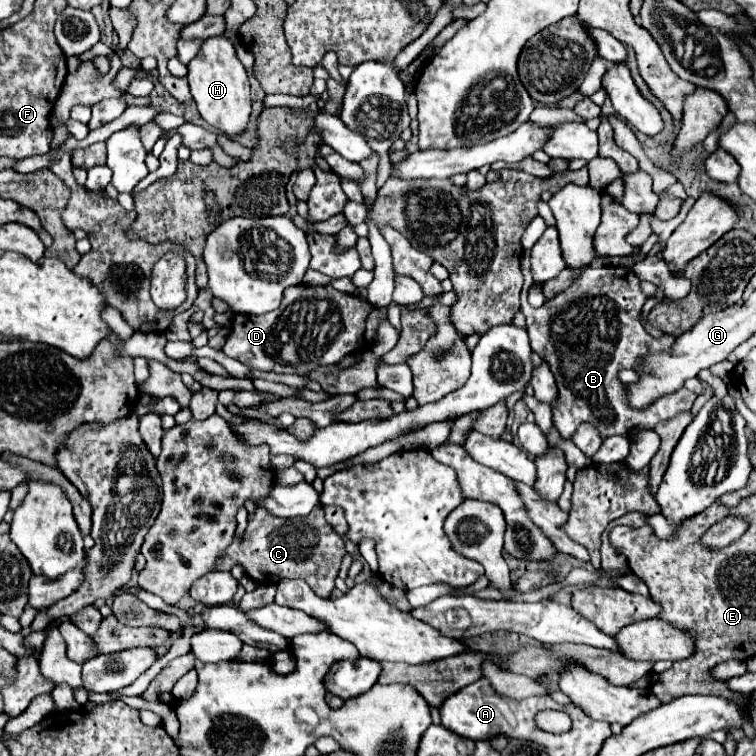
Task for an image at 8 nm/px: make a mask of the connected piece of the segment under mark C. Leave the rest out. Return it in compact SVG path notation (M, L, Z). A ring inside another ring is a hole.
M260 507L252 517L248 517L244 541L234 541L226 549L216 565L216 571L230 571L236 563L240 563L246 575L258 585L274 585L282 579L304 579L306 583L310 583L318 597L330 597L344 555L344 539L328 525L322 507L316 507L306 517L294 519L274 517Z

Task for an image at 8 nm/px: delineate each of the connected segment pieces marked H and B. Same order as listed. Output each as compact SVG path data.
M226 35L210 37L202 43L198 55L188 63L188 81L198 111L208 123L226 131L228 135L238 135L244 131L252 105L250 83L244 65L236 57L236 45Z
M530 253L522 255L522 307L520 311L528 323L528 337L532 351L536 351L556 377L560 391L560 401L554 407L554 427L564 439L572 439L578 425L590 423L600 431L600 437L610 435L632 437L636 431L646 431L656 427L664 419L688 411L696 399L688 389L678 389L670 395L662 395L644 409L632 409L628 403L626 385L618 379L622 369L638 369L642 357L648 353L668 351L674 343L672 335L654 339L644 331L638 321L640 307L646 295L640 291L640 281L634 271L622 267L604 267L582 273L566 291L548 299L542 307L534 309L526 301L526 291L532 283L530 279Z

